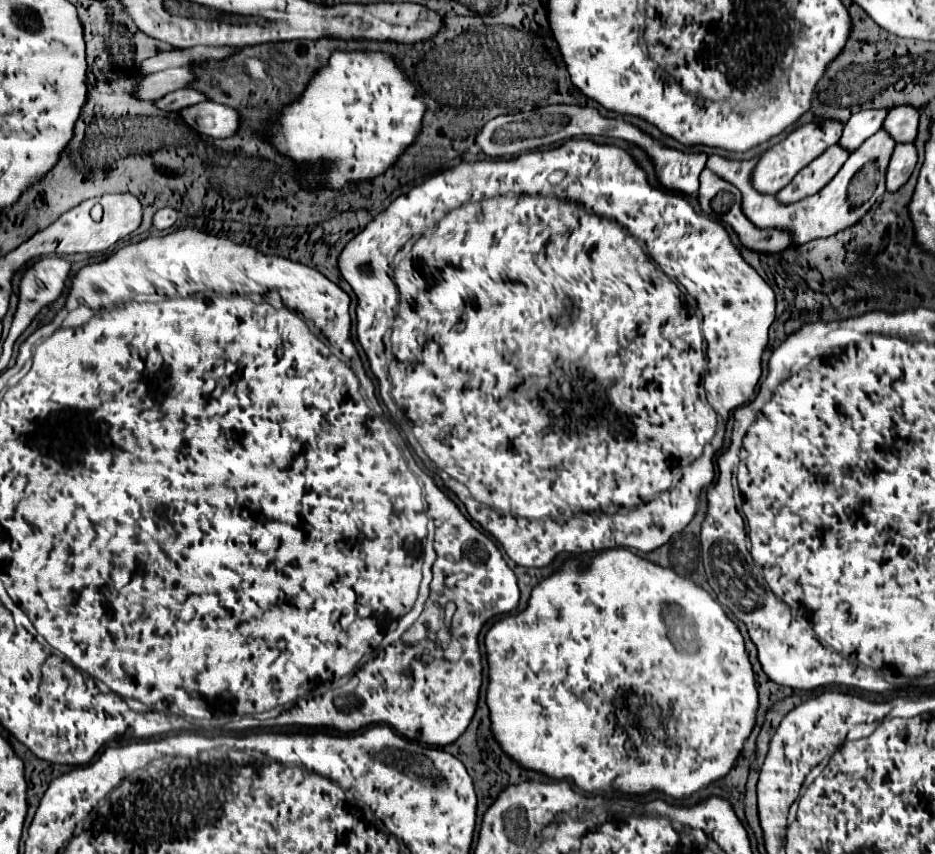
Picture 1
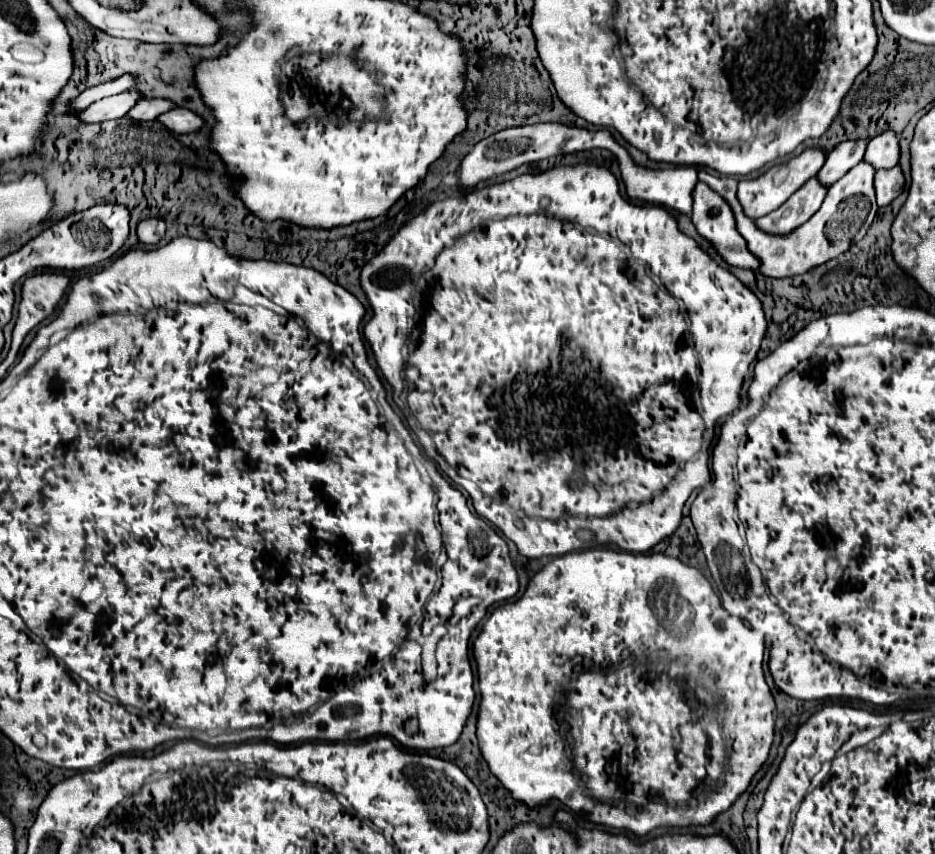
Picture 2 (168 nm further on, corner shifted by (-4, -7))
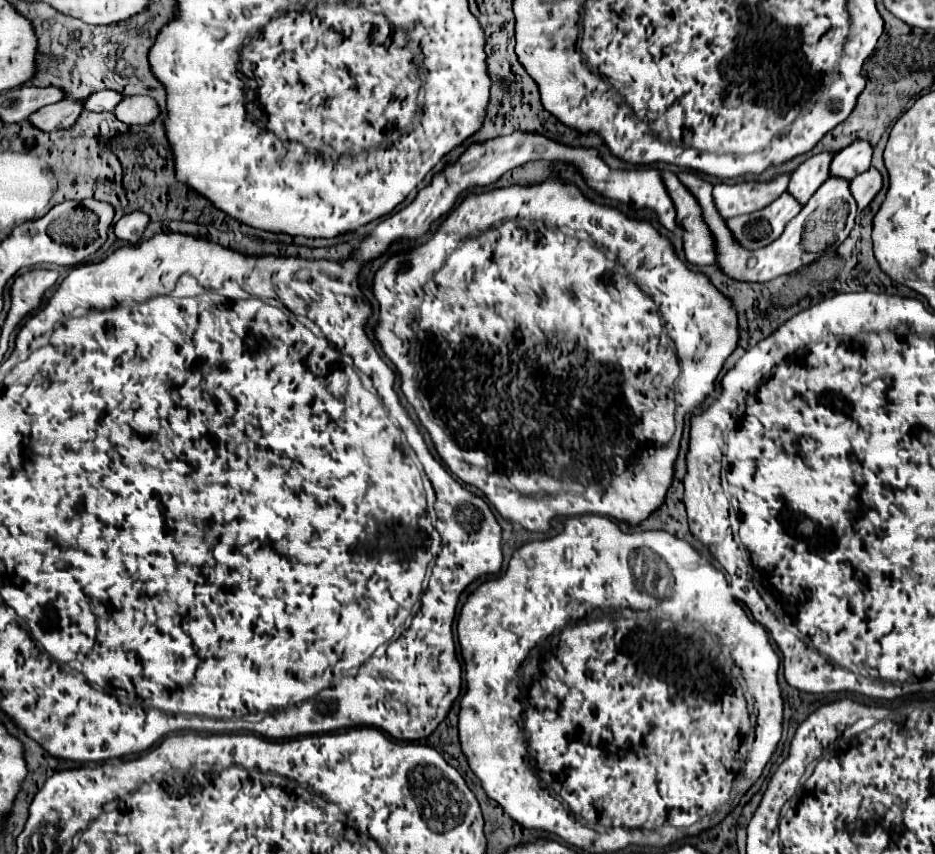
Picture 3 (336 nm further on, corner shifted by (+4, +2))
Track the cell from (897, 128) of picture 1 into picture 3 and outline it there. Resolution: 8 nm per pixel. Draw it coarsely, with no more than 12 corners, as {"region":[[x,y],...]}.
{"region":[[857,139],[835,155],[831,175],[853,177],[871,167],[873,147]]}

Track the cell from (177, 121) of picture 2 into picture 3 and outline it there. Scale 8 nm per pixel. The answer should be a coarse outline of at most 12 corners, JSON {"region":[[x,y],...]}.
{"region":[[125,97],[115,115],[129,125],[147,125],[159,117],[151,97]]}

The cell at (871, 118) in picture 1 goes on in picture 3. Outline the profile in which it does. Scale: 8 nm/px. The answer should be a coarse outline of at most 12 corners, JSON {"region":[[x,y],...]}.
{"region":[[833,151],[809,157],[791,173],[787,191],[805,205],[829,177]]}

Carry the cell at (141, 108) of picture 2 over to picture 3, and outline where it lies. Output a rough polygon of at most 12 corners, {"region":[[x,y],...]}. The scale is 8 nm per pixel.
{"region":[[99,91],[85,101],[89,111],[113,111],[125,95]]}

